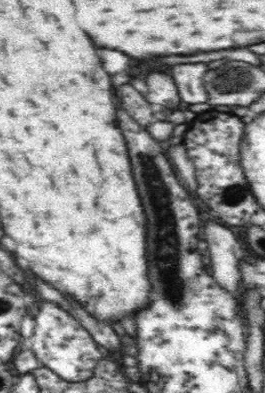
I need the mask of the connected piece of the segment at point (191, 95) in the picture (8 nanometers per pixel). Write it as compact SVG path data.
M177 63L173 67L173 81L177 85L182 106L207 103L209 93L203 85L203 75L207 73L209 63Z

